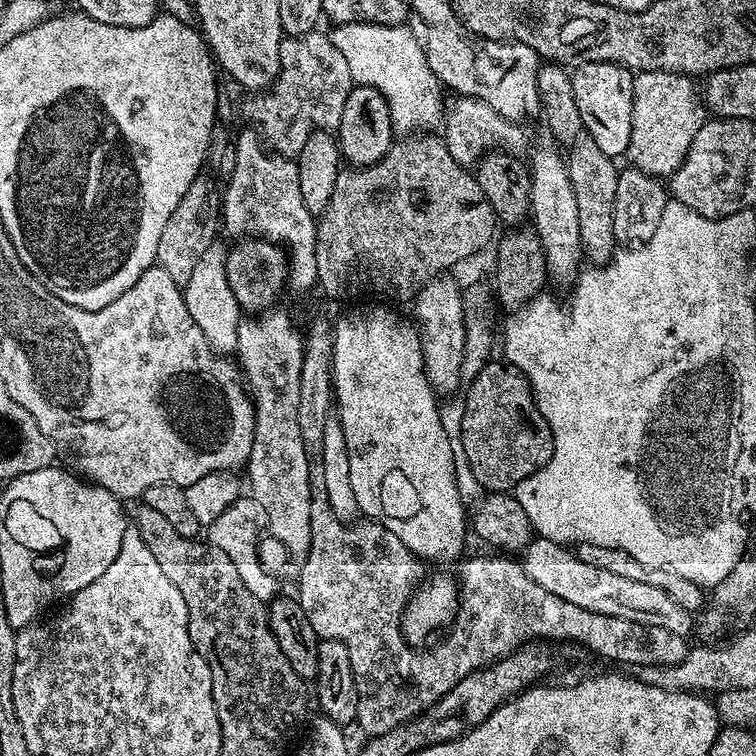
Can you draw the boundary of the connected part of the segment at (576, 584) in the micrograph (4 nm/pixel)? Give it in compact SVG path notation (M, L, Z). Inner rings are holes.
M533 538L524 547L522 565L525 574L534 578L538 586L550 590L550 594L558 594L558 598L566 598L566 602L574 602L574 606L582 606L582 610L594 610L594 614L626 618L646 626L662 626L662 630L682 637L693 631L693 613L682 610L682 606L678 606L670 594L658 590L658 586L646 586L646 582L634 582L631 578L610 574L610 570L598 570L598 566L582 562L571 547L553 540Z

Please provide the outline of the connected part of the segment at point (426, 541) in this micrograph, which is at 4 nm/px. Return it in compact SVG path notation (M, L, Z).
M372 302L367 306L356 306L349 316L344 316L340 321L334 324L334 335L332 337L332 386L334 389L334 412L340 421L342 426L342 434L346 438L346 454L350 454L350 486L354 486L354 498L358 498L358 506L361 513L367 519L375 520L377 524L386 526L386 530L390 530L390 534L396 535L398 538L402 538L402 542L415 556L419 556L421 560L425 562L431 562L431 560L456 560L461 559L460 551L464 548L464 531L467 533L470 528L469 521L466 519L466 512L464 516L464 508L466 508L466 502L458 494L458 482L456 481L456 475L454 474L454 454L450 450L450 438L446 434L446 430L442 426L442 418L440 417L441 405L438 403L438 397L433 392L430 382L426 378L424 373L424 359L422 358L422 342L420 341L420 333L411 319L403 320L398 313L392 308L383 308L383 303Z

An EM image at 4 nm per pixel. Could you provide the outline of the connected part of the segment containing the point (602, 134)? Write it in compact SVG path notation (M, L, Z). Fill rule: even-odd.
M586 62L575 65L571 69L572 85L574 86L574 103L578 105L578 114L582 114L585 133L594 138L594 143L602 149L602 154L620 158L627 153L630 146L630 114L634 110L632 101L633 73L620 64L610 62Z

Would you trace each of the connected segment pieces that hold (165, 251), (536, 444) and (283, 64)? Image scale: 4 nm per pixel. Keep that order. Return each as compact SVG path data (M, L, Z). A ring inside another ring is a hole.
M201 174L190 182L190 190L182 194L182 202L178 202L178 207L174 209L174 214L170 214L170 219L166 222L166 227L162 229L162 238L158 238L158 254L156 264L174 282L181 286L187 284L194 266L198 266L198 261L202 259L202 254L211 244L217 243L219 233L222 228L222 192L207 174Z
M489 362L478 375L471 377L468 393L462 399L462 450L466 450L466 458L470 462L470 470L474 470L474 478L478 478L481 489L488 492L511 493L518 482L522 482L530 474L534 474L545 464L552 453L552 435L546 418L538 410L532 397L532 387L528 379L513 364L507 362Z
M317 30L307 32L305 36L288 36L280 42L280 73L276 83L263 94L253 95L252 100L244 104L244 112L249 116L251 123L258 129L261 137L266 141L271 151L280 156L296 158L316 129L339 129L342 118L342 106L346 106L346 98L353 88L350 78L350 66L346 66L346 58L334 46L331 35L322 34Z

